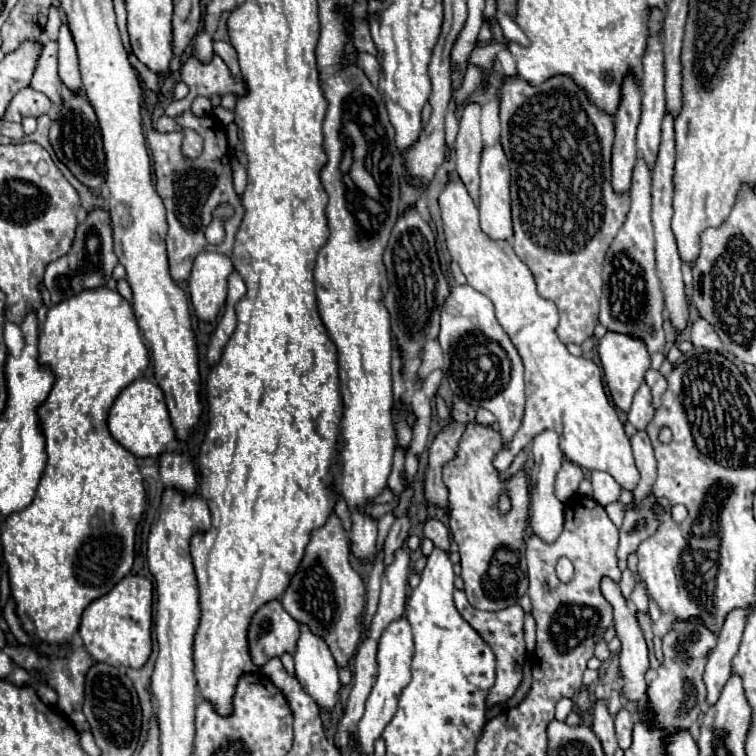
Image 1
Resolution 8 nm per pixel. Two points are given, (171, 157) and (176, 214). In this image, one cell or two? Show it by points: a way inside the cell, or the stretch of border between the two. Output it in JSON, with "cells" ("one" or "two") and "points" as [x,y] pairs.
{"cells":"one","points":[[178,206]]}

